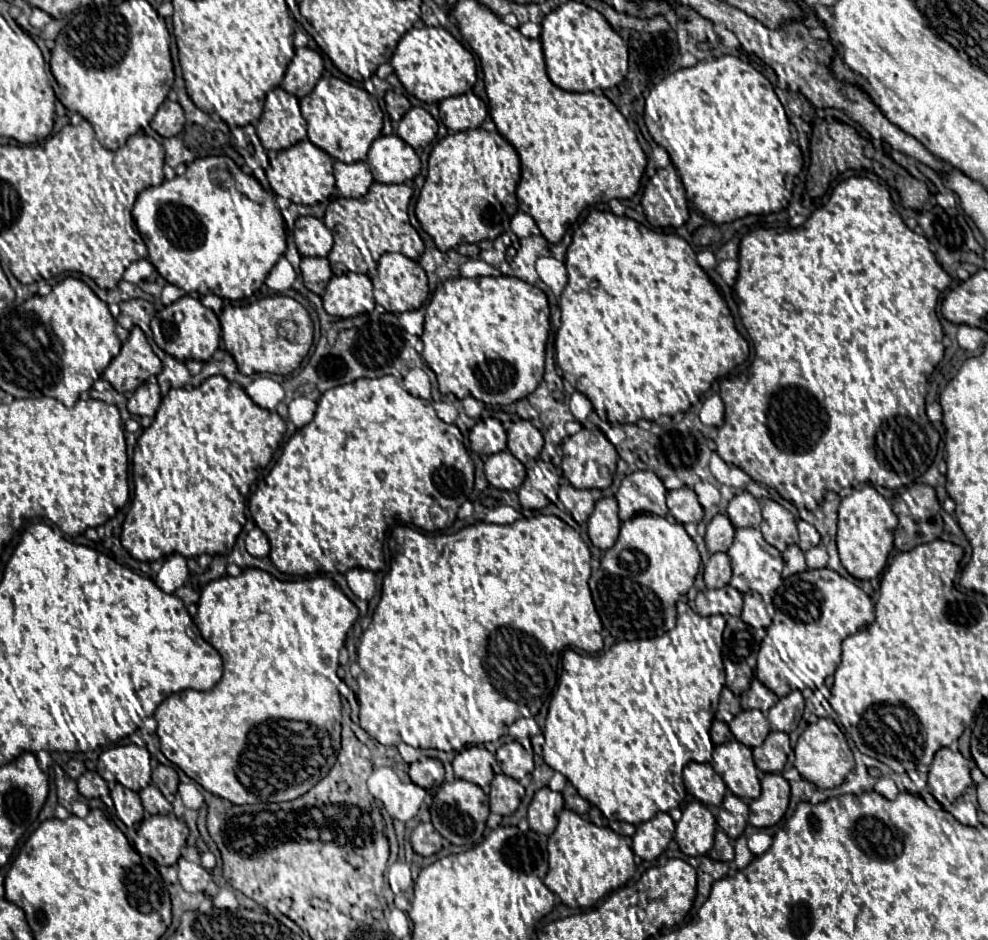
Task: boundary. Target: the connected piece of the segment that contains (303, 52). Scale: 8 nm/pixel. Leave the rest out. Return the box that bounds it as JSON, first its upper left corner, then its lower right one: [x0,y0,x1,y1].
[281,48,323,98]

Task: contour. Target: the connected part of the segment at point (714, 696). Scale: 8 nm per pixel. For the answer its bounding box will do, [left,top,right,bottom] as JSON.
[543,602,726,824]

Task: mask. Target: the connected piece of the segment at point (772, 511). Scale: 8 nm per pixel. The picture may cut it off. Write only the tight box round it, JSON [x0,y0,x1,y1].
[761,500,799,552]

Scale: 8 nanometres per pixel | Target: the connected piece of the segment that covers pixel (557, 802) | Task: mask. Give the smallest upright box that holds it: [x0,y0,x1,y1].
[527,788,563,836]

